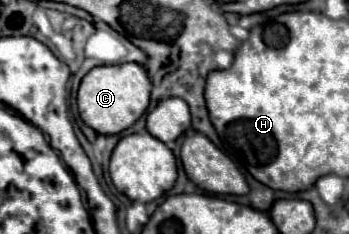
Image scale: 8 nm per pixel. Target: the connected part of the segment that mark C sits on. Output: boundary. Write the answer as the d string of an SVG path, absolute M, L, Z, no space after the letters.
M137 63L95 67L83 77L79 87L77 93L79 115L97 133L115 135L131 127L147 111L149 93L151 93L151 81L147 77L147 71Z

